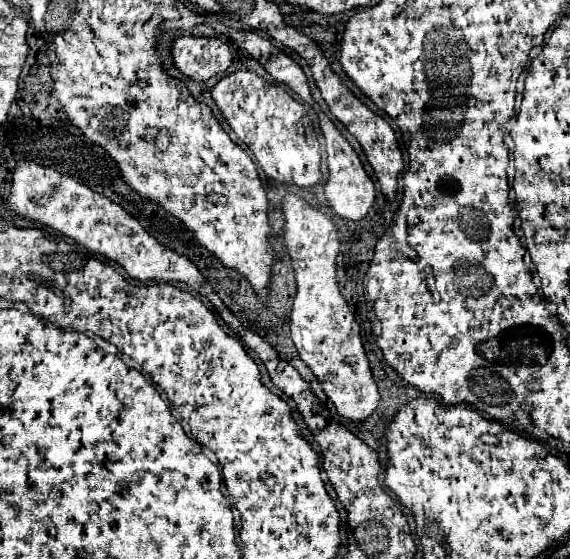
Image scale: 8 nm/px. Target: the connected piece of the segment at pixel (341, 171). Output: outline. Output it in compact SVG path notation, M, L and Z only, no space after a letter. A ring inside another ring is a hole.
M338 132L326 136L326 154L328 154L328 184L324 188L324 194L334 208L334 212L344 220L360 220L368 214L370 206L374 204L374 182L366 174L356 150L350 146L350 142Z

